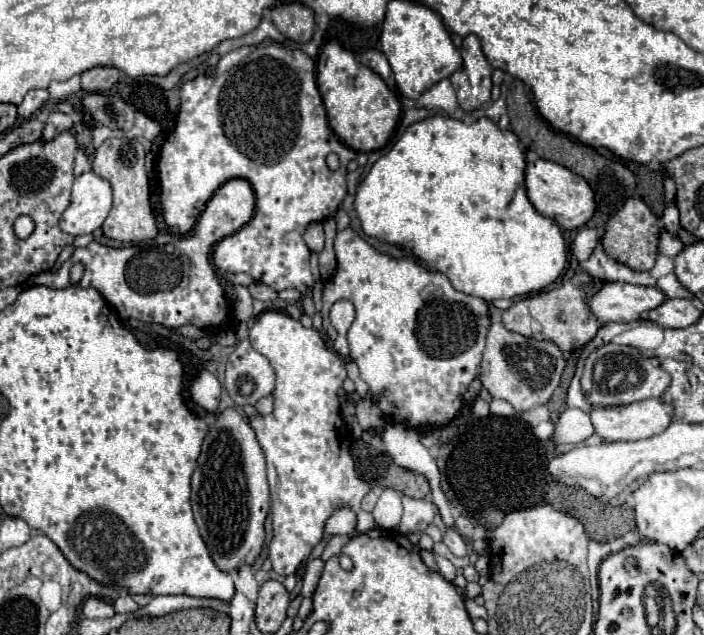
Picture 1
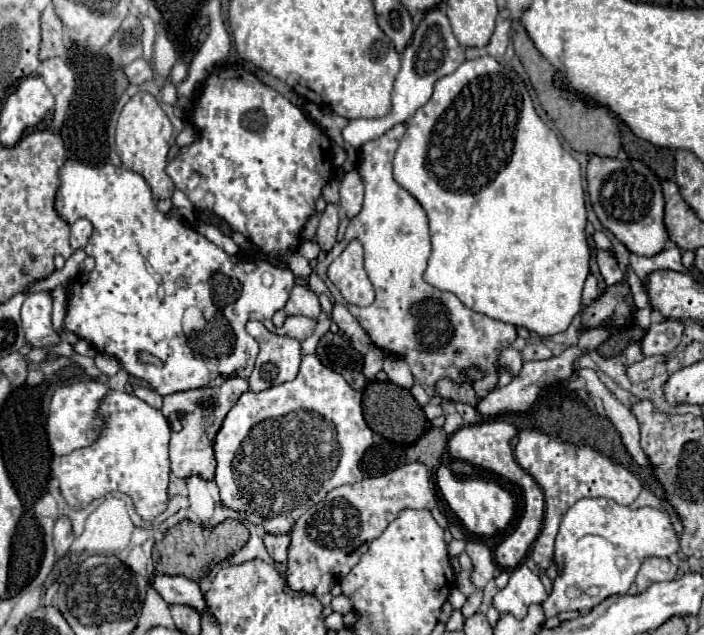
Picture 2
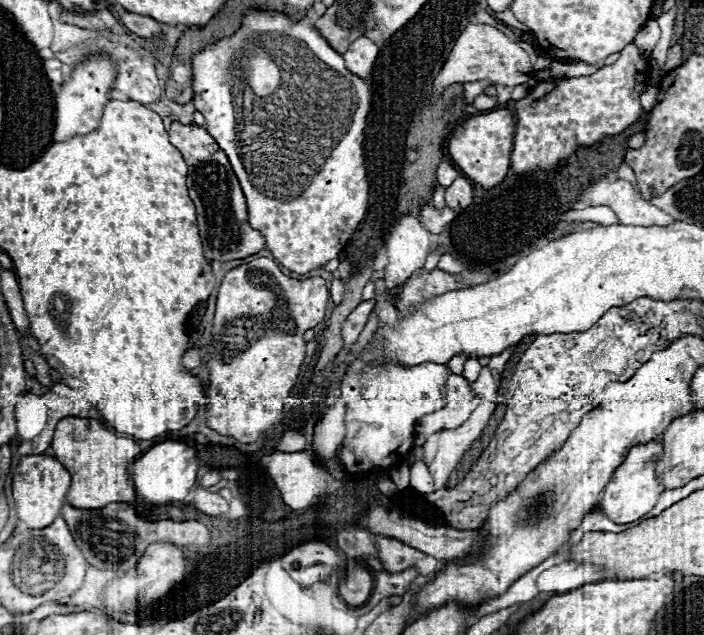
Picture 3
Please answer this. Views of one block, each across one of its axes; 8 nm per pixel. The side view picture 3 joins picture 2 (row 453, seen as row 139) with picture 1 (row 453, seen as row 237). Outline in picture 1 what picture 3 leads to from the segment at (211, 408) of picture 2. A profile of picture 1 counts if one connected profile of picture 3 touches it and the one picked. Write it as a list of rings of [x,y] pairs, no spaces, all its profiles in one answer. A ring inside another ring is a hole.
[[[226,408],[216,422],[208,428],[202,442],[202,452],[198,458],[198,468],[192,474],[192,510],[194,520],[200,528],[200,536],[210,550],[212,560],[224,572],[236,570],[242,564],[254,564],[266,540],[264,522],[270,512],[270,490],[266,480],[266,462],[260,444],[256,442],[254,430],[234,408]]]

